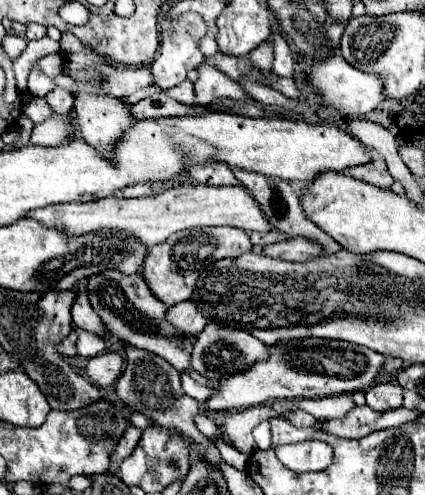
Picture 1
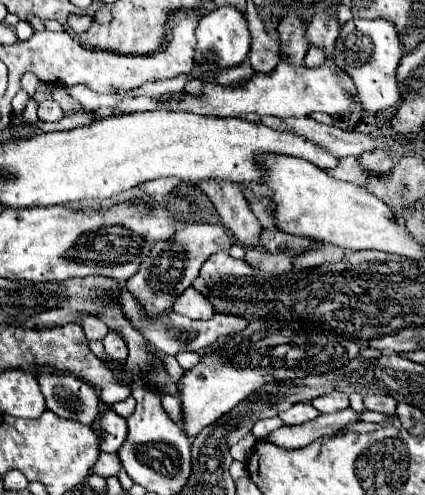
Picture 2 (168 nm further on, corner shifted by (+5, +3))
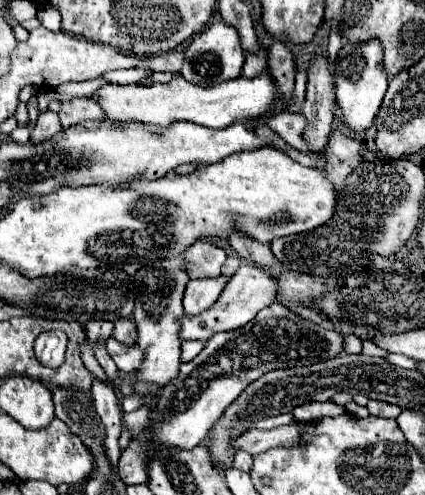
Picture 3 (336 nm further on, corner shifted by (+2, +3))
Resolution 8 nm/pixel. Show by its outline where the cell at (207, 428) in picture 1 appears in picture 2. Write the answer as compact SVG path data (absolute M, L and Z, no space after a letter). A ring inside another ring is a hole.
M167 395L167 397L161 399L161 403L163 403L163 409L167 411L167 415L169 415L175 423L181 425L181 401L179 401L179 397Z

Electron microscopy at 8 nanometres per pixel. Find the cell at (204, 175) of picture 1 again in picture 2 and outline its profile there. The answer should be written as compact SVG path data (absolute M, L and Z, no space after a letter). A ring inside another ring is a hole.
M209 179L201 181L199 187L211 199L217 215L221 217L221 223L231 231L235 241L247 249L257 247L263 227L259 225L259 219L251 213L239 185L231 181Z

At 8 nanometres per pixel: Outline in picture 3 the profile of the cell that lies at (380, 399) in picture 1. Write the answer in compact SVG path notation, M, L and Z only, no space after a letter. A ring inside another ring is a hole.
M368 401L366 407L368 407L370 415L376 415L376 417L388 417L388 419L398 417L398 413L402 411L398 405L390 405L390 403L384 403L384 401Z

